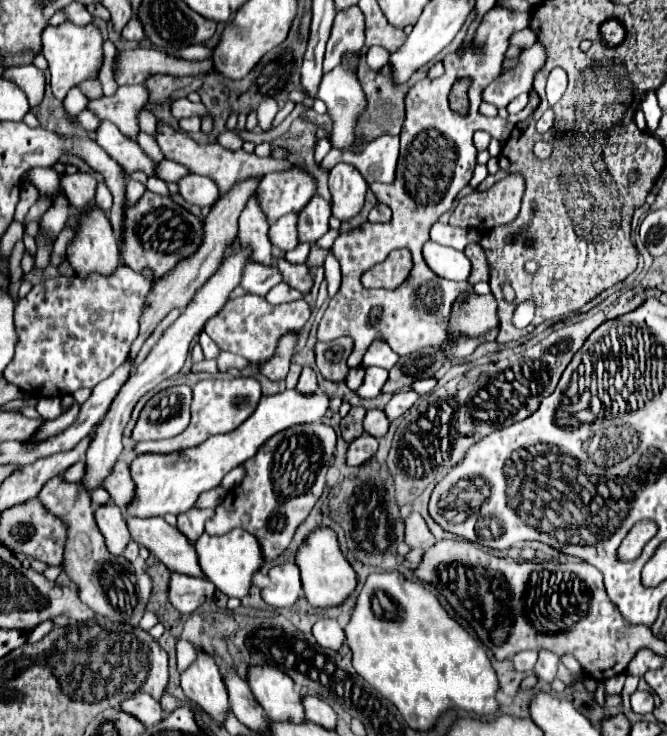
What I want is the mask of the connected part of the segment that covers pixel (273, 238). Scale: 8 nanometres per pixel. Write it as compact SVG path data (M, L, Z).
M286 214L270 226L270 242L280 250L292 250L298 246L298 214Z

